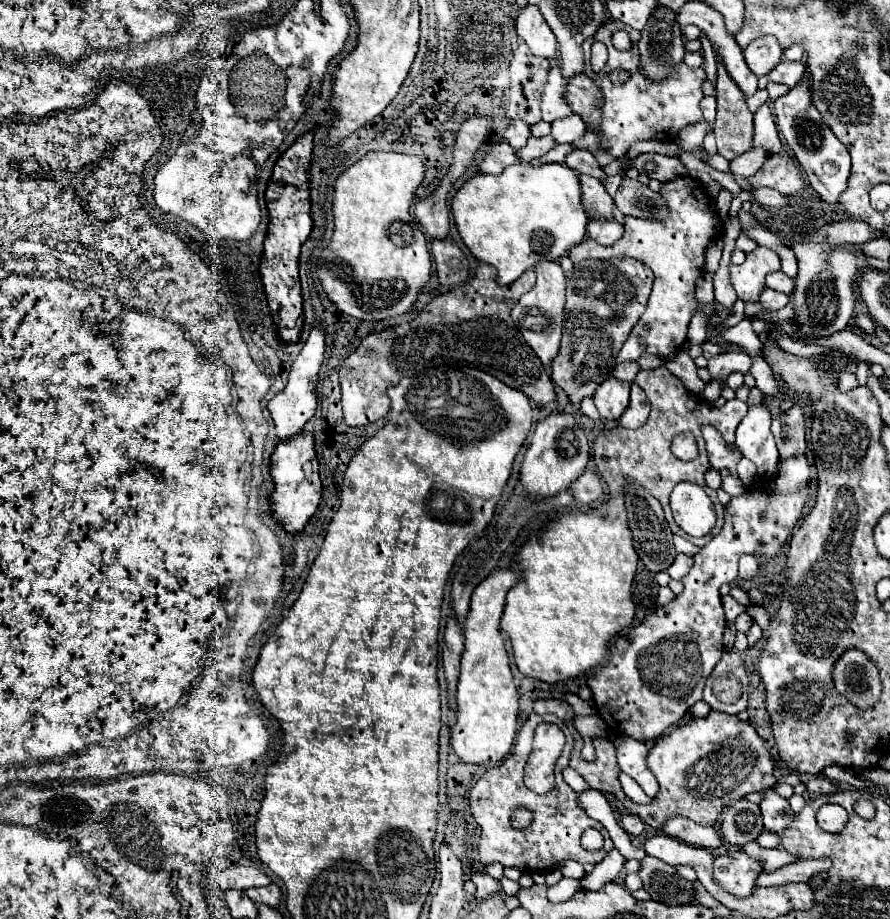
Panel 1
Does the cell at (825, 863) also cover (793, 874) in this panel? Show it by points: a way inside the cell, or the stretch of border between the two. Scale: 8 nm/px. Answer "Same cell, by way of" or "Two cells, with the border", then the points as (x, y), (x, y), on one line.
Same cell, by way of (807, 865)

